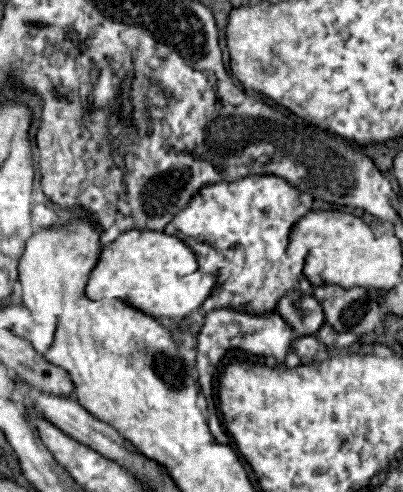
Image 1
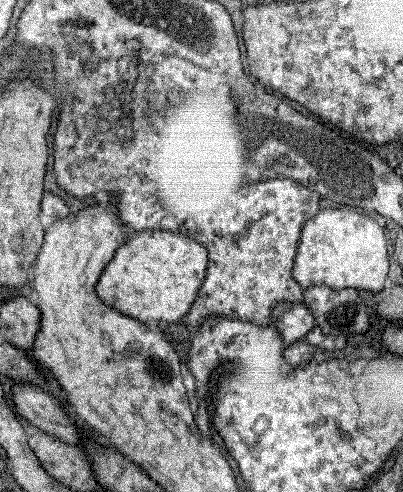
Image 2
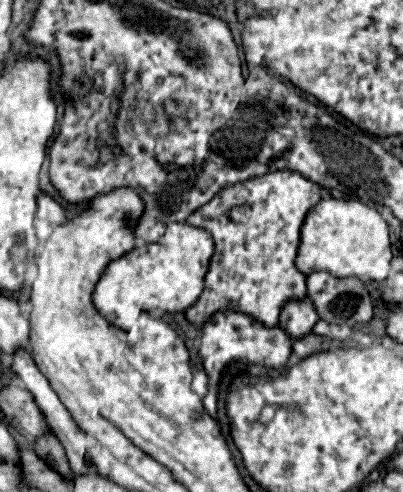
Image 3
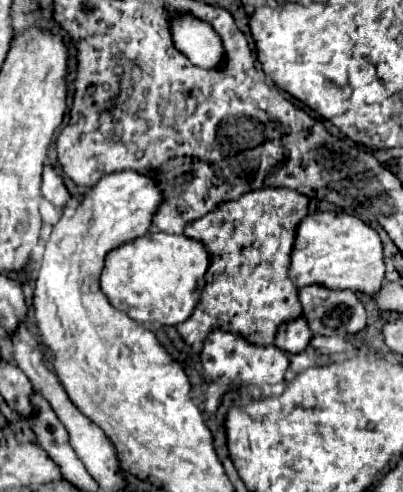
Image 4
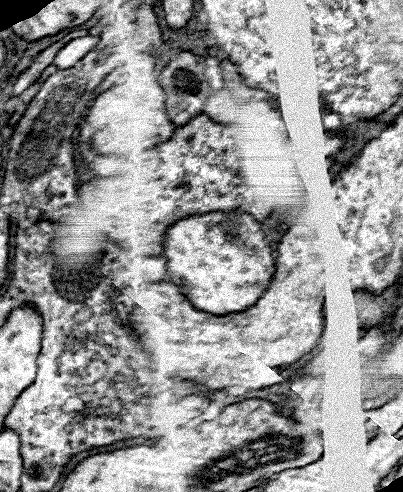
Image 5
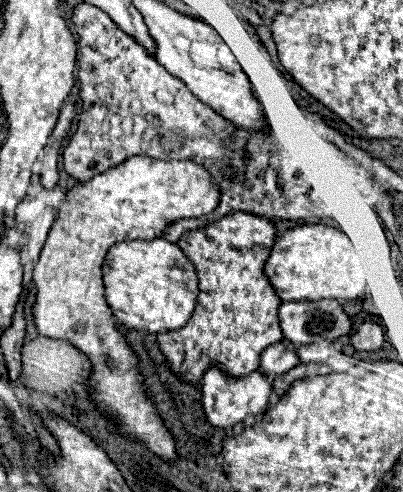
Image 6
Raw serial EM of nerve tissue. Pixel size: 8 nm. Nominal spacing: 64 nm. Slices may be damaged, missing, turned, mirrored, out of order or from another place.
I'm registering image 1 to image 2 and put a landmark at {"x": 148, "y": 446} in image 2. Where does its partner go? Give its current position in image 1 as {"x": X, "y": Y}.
{"x": 160, "y": 444}

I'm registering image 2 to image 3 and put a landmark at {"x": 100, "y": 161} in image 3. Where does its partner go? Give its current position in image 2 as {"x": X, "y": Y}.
{"x": 105, "y": 150}

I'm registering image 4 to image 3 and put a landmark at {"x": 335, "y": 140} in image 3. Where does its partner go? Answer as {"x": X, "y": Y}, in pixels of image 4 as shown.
{"x": 330, "y": 151}

